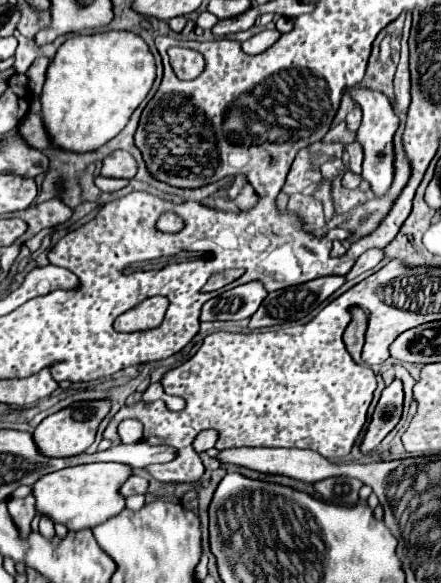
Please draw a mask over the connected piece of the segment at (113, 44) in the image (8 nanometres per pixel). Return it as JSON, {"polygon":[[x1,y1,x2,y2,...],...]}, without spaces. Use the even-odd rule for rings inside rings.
{"polygon":[[105,31,67,39,53,57,41,93,41,113,55,145,67,151,95,151,113,139,155,81,155,59,133,31]]}

